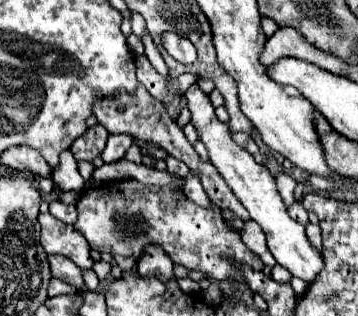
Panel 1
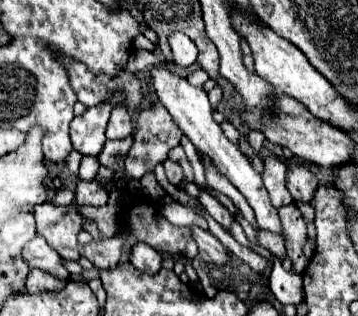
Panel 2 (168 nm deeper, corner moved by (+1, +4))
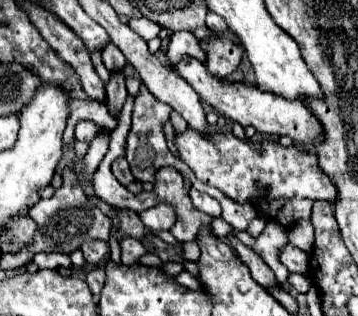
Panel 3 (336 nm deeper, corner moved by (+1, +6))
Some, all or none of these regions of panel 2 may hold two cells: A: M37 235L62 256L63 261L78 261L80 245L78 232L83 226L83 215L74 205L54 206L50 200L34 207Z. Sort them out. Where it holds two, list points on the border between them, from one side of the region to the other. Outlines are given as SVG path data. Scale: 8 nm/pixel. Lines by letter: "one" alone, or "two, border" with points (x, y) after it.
A: one

